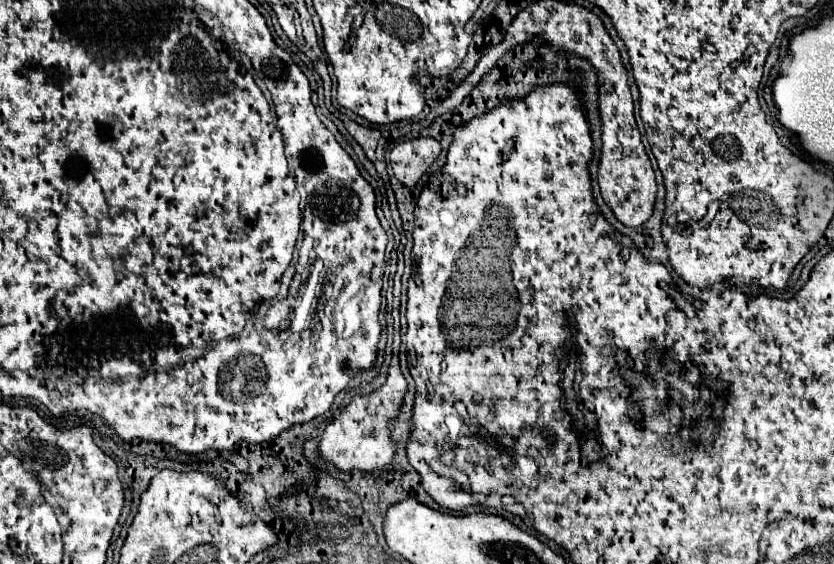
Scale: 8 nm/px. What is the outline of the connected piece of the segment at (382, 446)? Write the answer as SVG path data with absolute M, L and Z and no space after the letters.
M370 158L376 166L376 172L380 174L380 178L384 180L387 200L392 213L392 219L400 232L401 241L397 250L397 271L393 278L393 305L392 317L394 320L394 343L392 344L392 359L390 368L388 368L388 378L382 384L380 390L368 394L368 396L354 396L354 400L340 412L340 416L330 422L322 434L322 440L318 444L318 460L324 464L334 466L340 472L352 472L352 470L360 470L360 472L372 472L376 468L384 468L386 464L390 464L392 456L394 456L394 444L390 440L390 432L388 432L388 420L392 416L396 416L400 412L400 404L406 392L406 380L400 372L399 348L401 343L400 334L400 296L401 296L401 277L404 272L404 249L407 243L405 231L403 229L402 220L397 207L397 201L391 188L390 180L388 180L388 172L386 172L386 162L384 158Z

